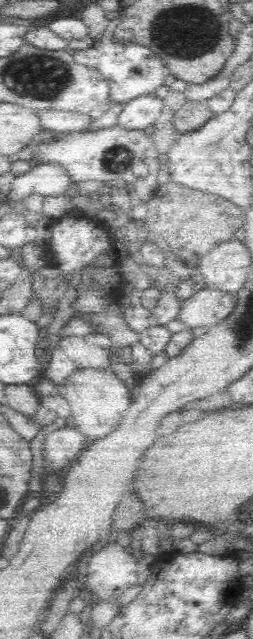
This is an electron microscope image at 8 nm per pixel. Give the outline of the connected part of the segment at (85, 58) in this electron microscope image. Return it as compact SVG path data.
M110 16L109 26L106 26L99 42L90 48L76 50L73 56L76 63L97 69L102 74L110 85L109 98L112 103L125 104L142 95L155 94L171 74L166 64L150 48L136 42L114 40L115 26L118 24L118 17Z

